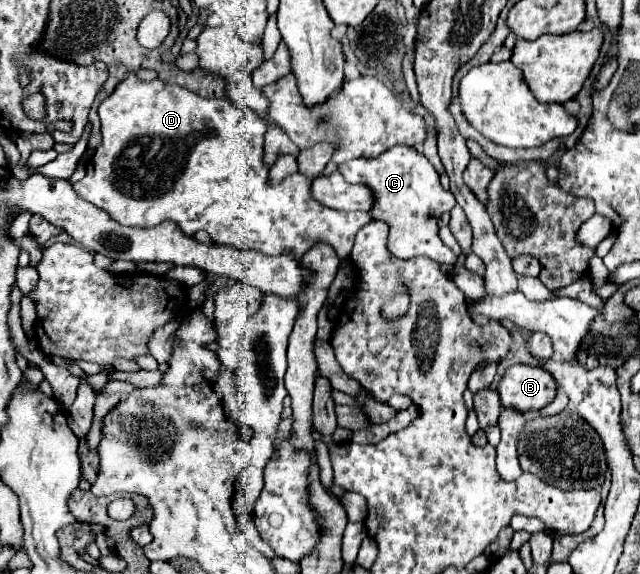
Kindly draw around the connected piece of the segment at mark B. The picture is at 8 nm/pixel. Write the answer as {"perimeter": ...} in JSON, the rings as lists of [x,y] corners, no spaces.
{"perimeter":[[[510,365],[500,379],[498,397],[504,409],[520,413],[538,411],[556,397],[556,385],[548,371],[530,365]]]}

